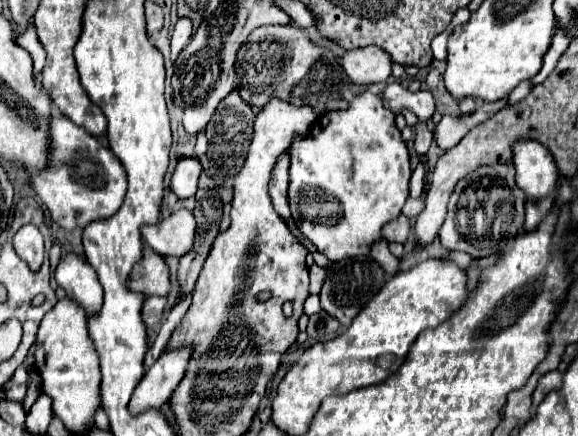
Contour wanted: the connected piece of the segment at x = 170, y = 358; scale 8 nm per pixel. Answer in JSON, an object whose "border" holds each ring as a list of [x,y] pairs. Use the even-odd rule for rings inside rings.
{"border":[[[182,346],[170,352],[164,352],[144,374],[140,384],[136,386],[130,412],[138,414],[150,408],[160,408],[172,396],[174,388],[186,374],[186,366],[192,358],[192,346]]]}

